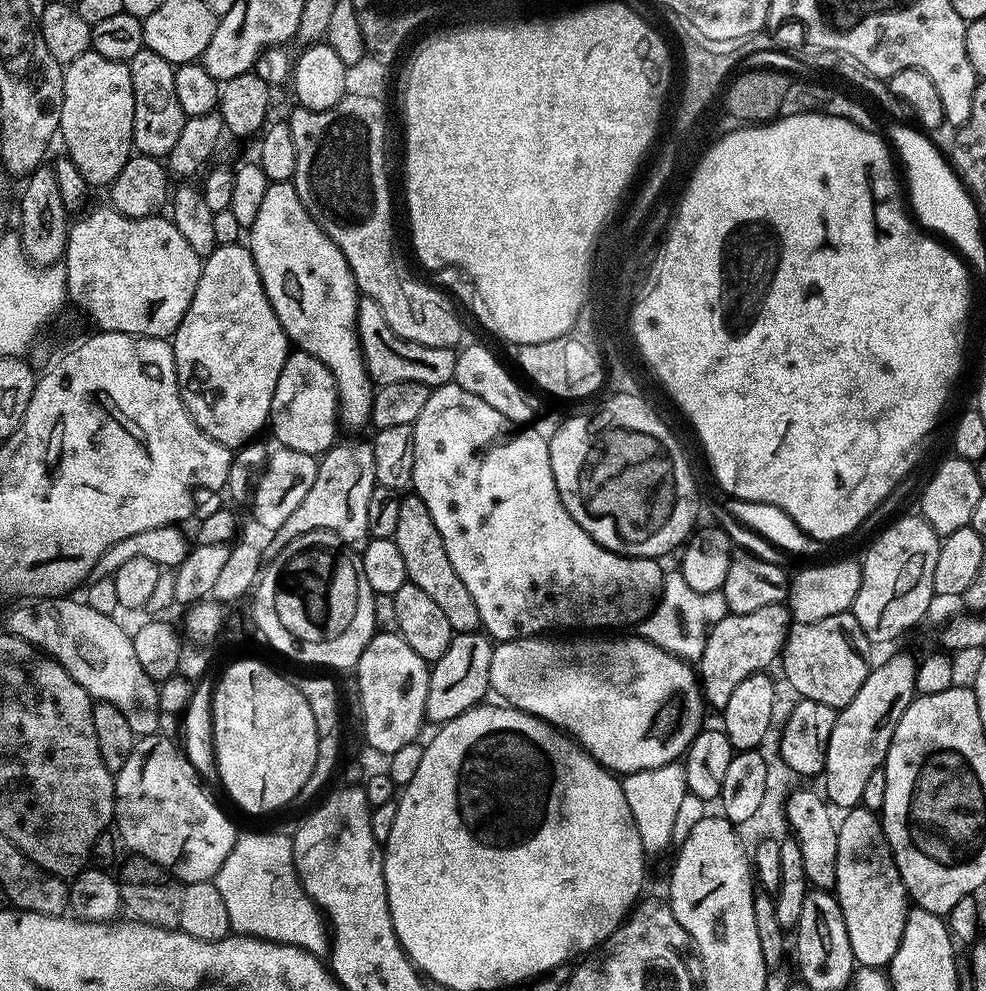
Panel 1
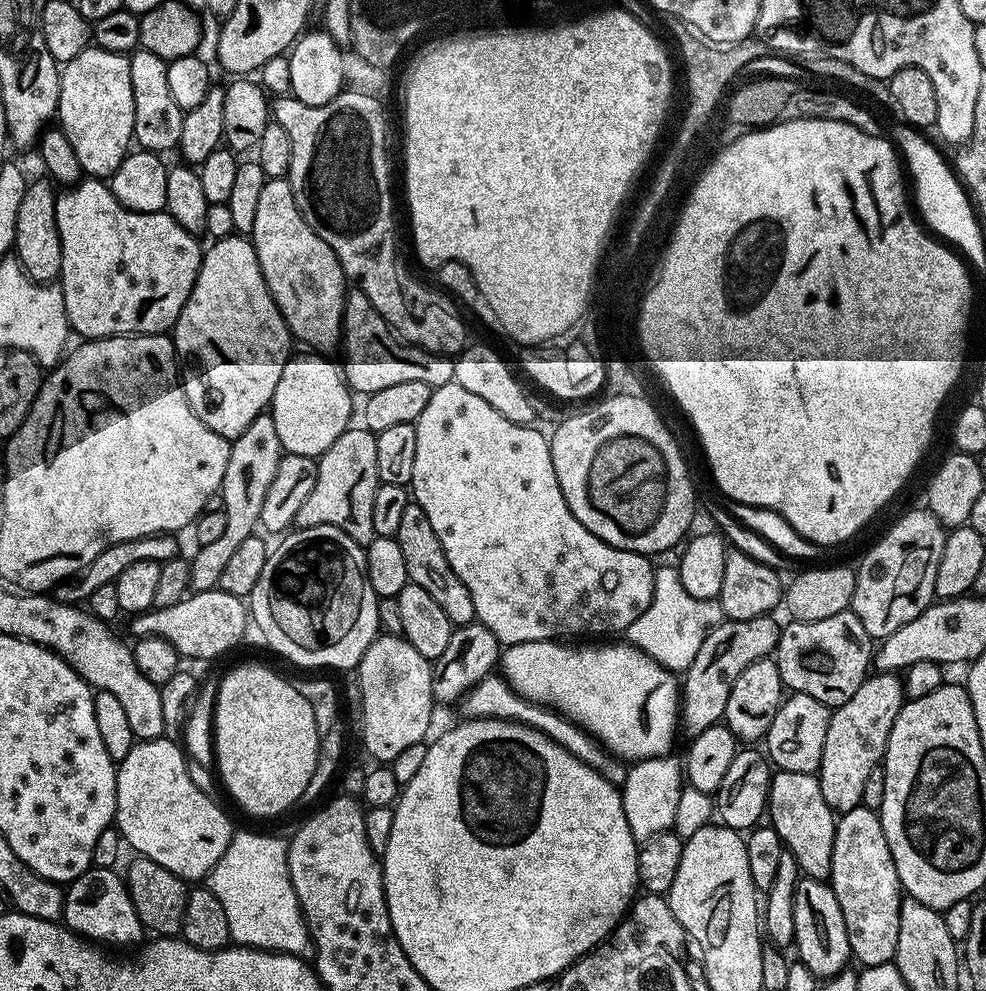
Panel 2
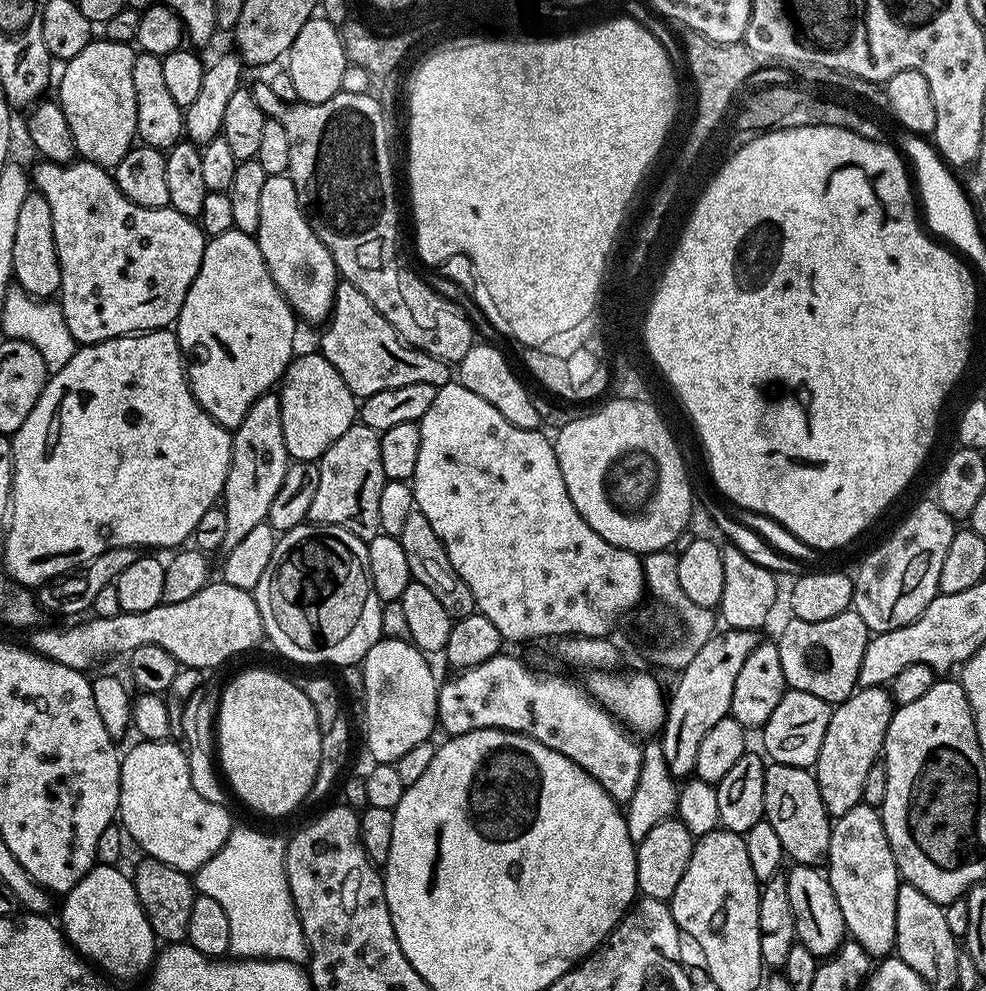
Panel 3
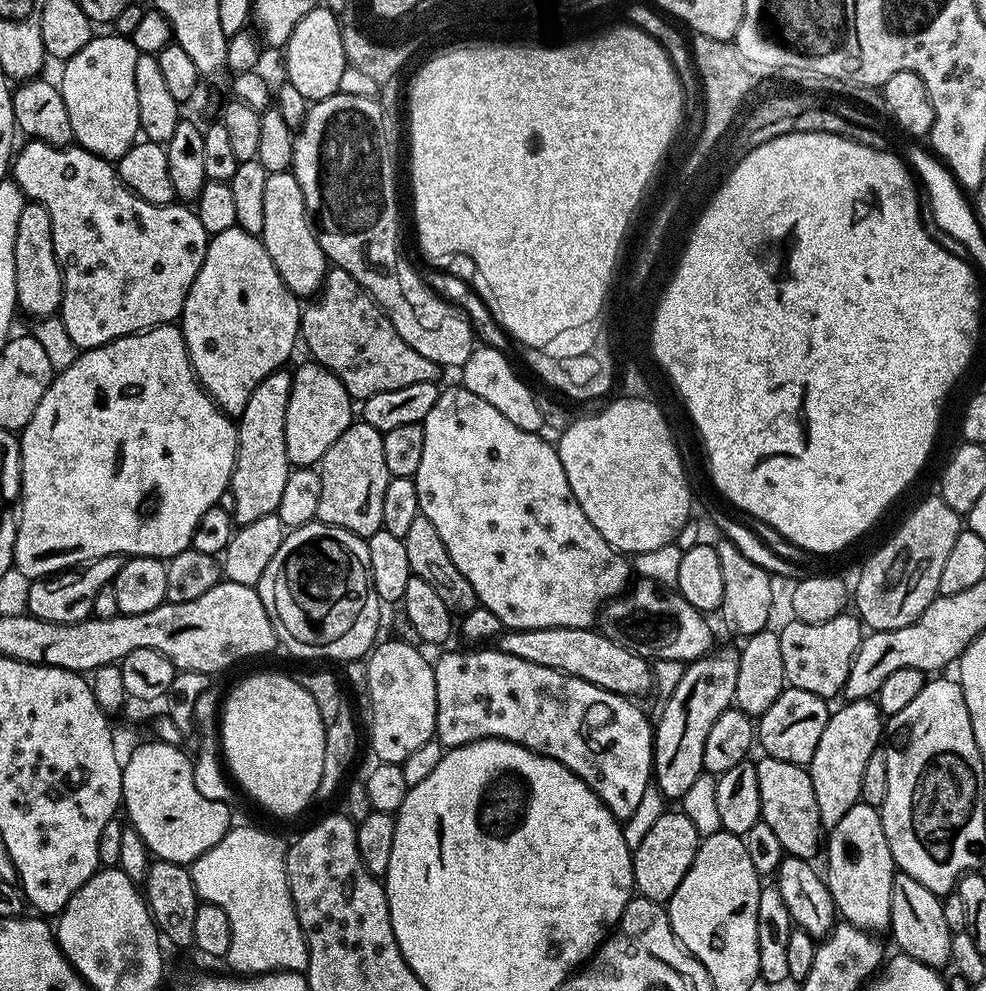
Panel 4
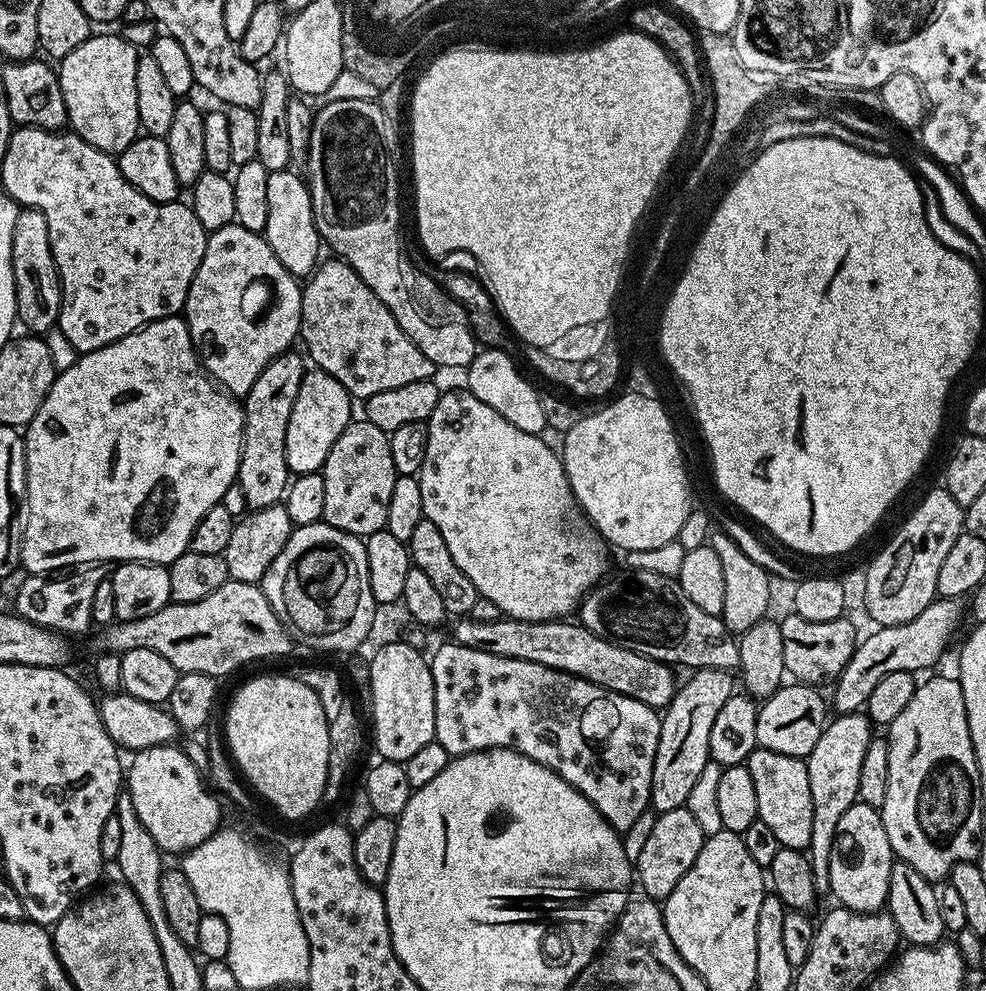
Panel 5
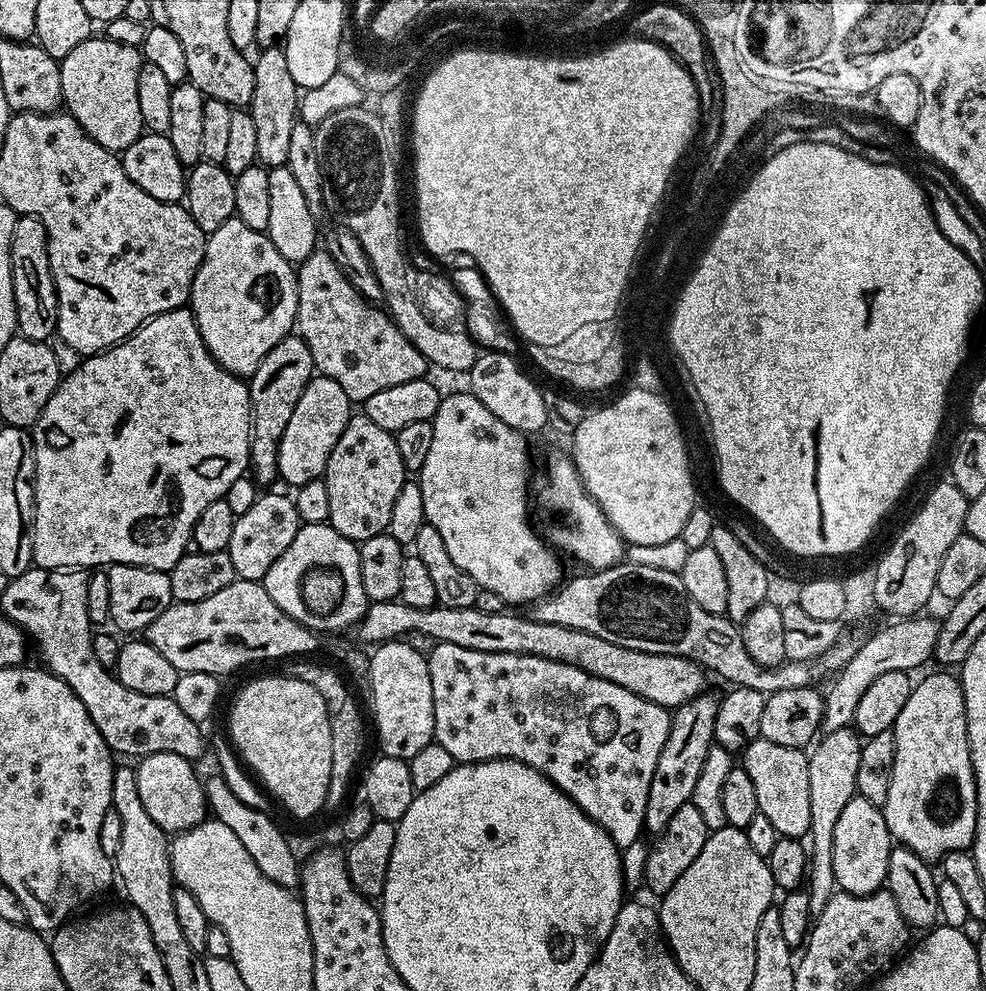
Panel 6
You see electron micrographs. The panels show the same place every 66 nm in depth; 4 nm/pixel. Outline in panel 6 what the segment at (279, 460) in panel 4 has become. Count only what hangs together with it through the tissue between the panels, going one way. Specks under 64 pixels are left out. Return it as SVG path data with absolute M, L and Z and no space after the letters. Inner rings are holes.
M290 334L262 358L258 370L247 381L250 402L252 403L252 441L248 462L251 475L256 475L260 484L268 484L277 479L276 463L278 462L278 446L282 442L282 430L286 430L286 422L294 414L294 406L298 406L298 398L302 398L302 390L312 381L314 365L310 346L299 334Z

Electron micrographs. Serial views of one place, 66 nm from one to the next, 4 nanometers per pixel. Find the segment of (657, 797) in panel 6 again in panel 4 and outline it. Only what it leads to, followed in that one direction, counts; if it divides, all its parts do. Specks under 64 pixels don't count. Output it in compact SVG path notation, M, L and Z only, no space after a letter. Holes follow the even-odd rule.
M734 647L713 651L700 660L693 660L672 688L664 713L654 724L652 741L652 766L654 787L663 794L665 801L683 801L686 790L699 776L705 775L702 753L706 750L706 738L710 726L718 722L718 714L733 707L738 686L738 662L740 653Z

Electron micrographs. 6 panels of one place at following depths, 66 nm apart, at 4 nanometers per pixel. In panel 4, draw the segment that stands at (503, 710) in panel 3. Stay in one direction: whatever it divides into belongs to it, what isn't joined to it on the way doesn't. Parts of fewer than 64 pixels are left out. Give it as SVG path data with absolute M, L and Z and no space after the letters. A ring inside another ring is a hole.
M492 646L468 651L472 652L448 652L440 661L435 661L435 739L445 749L466 746L475 740L487 740L490 736L526 746L538 754L562 762L562 766L578 774L578 778L582 778L582 782L586 782L586 786L598 794L610 814L614 814L621 822L628 820L654 776L654 724L651 719L648 721L647 714L636 705L639 703L602 686L594 686L582 678L526 662L526 658L514 658L514 654L506 654Z

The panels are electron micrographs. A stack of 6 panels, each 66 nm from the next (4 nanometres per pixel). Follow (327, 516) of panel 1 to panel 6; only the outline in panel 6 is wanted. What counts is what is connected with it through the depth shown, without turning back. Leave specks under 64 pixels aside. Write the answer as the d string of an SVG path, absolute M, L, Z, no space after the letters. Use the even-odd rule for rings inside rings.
M349 415L342 438L338 438L334 450L330 450L322 479L330 493L328 523L334 530L353 542L363 542L387 532L390 510L394 510L398 490L402 490L406 479L395 435L370 422L366 415Z

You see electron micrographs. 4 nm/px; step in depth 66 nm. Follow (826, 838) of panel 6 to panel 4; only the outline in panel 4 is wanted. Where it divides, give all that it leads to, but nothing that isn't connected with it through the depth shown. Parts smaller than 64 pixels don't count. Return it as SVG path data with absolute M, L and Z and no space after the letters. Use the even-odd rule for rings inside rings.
M875 699L849 700L841 703L841 708L829 715L826 730L818 738L818 750L808 765L810 782L814 782L814 799L818 801L820 827L831 830L842 822L842 817L850 811L850 806L861 803L862 774L866 762L882 744L886 732L886 720Z

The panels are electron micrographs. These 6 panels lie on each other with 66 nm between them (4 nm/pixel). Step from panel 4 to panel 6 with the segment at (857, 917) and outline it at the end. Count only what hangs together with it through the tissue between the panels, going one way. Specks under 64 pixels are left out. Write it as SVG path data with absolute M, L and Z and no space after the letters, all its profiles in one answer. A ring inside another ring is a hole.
M853 796L850 802L846 802L846 810L842 810L842 815L838 817L838 823L834 825L834 878L837 889L855 896L865 896L871 892L881 891L888 878L890 854L893 847L894 841L886 826L886 818L882 809L866 802L866 798Z

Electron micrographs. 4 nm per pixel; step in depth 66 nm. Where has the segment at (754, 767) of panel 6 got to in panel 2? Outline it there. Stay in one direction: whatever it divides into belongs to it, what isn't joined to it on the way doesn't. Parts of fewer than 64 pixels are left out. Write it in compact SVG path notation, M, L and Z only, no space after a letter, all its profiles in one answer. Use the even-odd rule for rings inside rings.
M777 771L768 791L767 815L772 815L771 827L776 829L785 849L796 858L796 867L807 879L827 881L832 874L834 834L837 817L822 798L820 781L810 772Z

